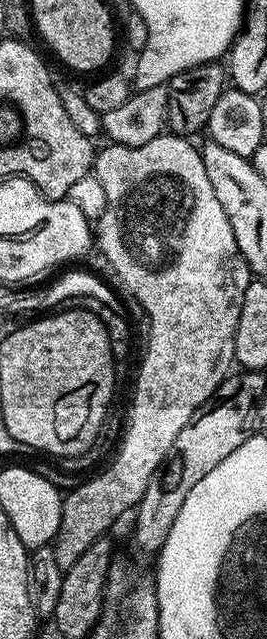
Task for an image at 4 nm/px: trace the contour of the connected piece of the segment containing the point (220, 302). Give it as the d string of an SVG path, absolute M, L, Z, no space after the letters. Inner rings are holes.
M162 132L155 136L155 140L147 140L147 144L142 146L118 146L116 144L105 144L105 147L98 149L95 154L95 173L99 184L107 192L107 208L103 216L95 226L95 242L101 245L101 254L109 261L111 269L117 273L119 281L125 285L125 290L129 294L134 294L141 301L144 313L150 322L149 336L145 350L145 359L141 362L141 371L137 374L137 391L133 394L133 407L129 410L130 426L126 428L125 435L121 438L121 447L117 450L117 455L113 458L113 463L106 468L102 474L97 474L93 479L82 481L81 486L68 491L64 495L61 504L61 527L57 529L57 537L53 551L55 558L59 560L62 568L67 568L95 544L99 537L108 535L113 522L117 522L125 513L132 511L137 503L141 501L143 492L147 492L147 484L153 479L153 475L161 468L161 463L169 456L169 449L175 444L175 436L183 432L183 428L191 419L194 412L200 408L204 402L213 397L215 388L224 378L229 377L235 366L235 328L239 324L239 312L243 308L243 296L247 292L251 281L251 271L245 258L239 252L239 244L235 244L235 232L231 232L231 220L227 220L227 212L223 212L219 200L215 197L215 192L211 189L211 180L207 180L207 168L203 168L200 149L192 146L188 137L172 132Z

